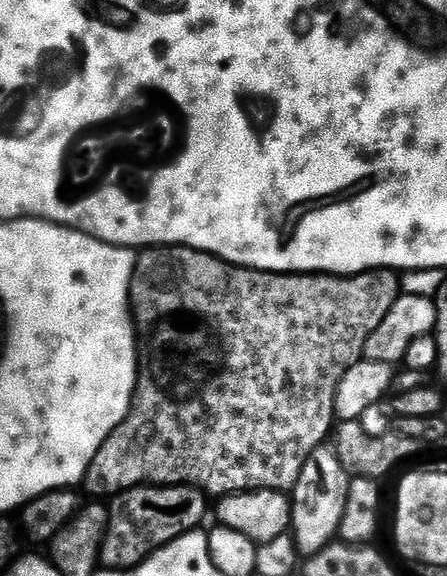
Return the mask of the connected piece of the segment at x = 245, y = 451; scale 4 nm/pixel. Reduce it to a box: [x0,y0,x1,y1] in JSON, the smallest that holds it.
[82,245,402,501]

